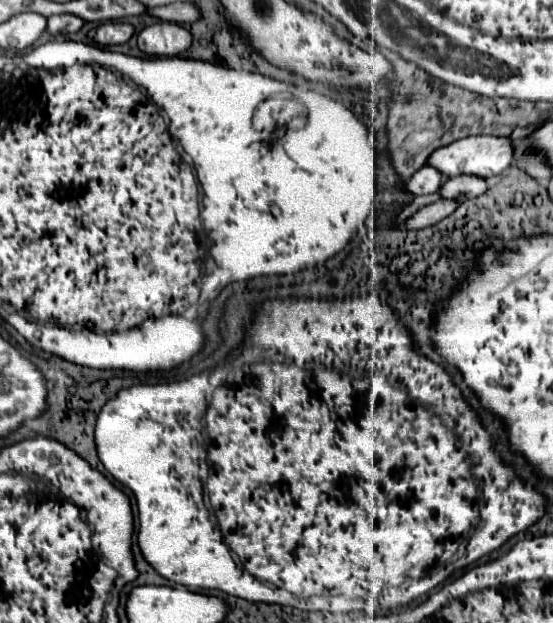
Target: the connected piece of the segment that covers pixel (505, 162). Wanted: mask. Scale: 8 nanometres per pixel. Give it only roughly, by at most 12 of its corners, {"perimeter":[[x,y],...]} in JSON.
{"perimeter":[[467,136],[437,148],[429,162],[445,176],[499,176],[513,142]]}

